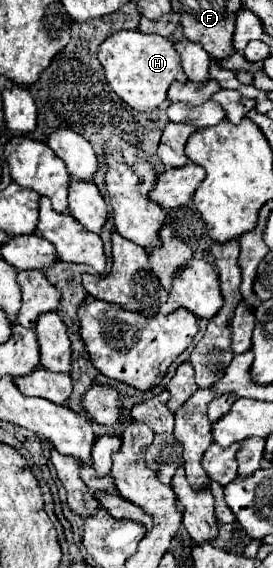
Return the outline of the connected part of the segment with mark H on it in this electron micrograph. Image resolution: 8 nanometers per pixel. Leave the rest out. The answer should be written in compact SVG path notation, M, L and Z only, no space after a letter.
M123 30L107 40L99 48L99 62L105 70L105 78L111 90L135 110L155 110L165 102L167 90L173 80L187 82L187 76L179 64L179 52L173 42L159 34L141 34L139 30Z

